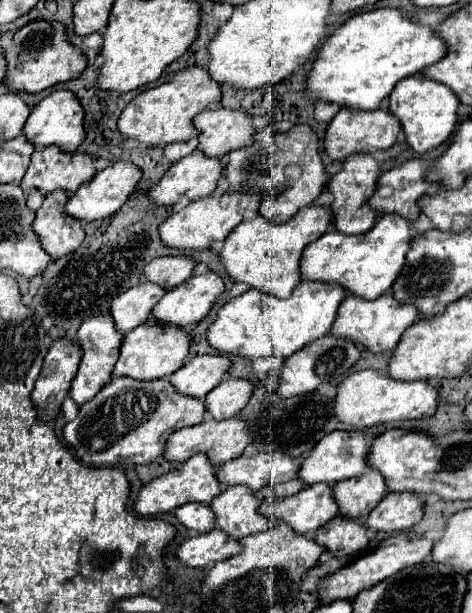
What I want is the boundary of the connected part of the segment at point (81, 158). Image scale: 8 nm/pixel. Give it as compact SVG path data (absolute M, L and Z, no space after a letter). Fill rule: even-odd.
M59 146L37 148L31 156L31 166L21 188L39 188L43 194L57 188L75 192L83 182L91 180L95 172L95 158L87 152L65 152Z

